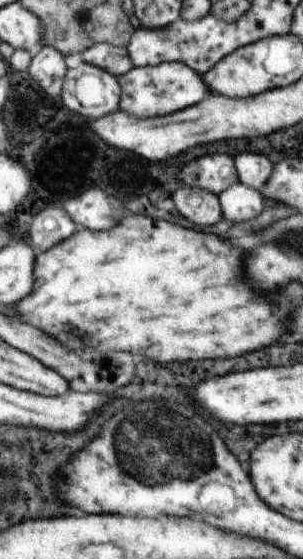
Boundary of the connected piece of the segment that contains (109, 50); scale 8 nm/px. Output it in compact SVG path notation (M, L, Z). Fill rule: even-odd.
M97 43L82 52L83 61L101 67L118 77L133 68L133 61L124 46Z

